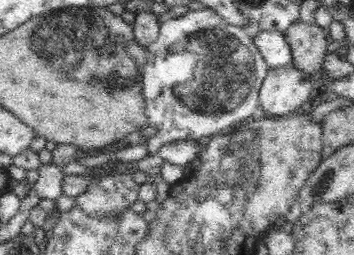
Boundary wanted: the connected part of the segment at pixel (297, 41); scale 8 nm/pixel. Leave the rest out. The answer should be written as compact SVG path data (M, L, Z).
M296 21L284 35L291 48L292 64L298 70L310 76L324 66L328 39L323 27L316 23Z

